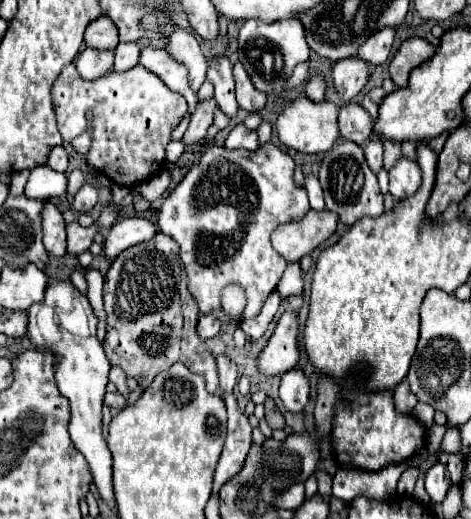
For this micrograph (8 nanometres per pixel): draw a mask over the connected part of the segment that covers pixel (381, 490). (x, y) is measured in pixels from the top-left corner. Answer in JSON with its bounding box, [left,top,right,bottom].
[332,462,408,502]

